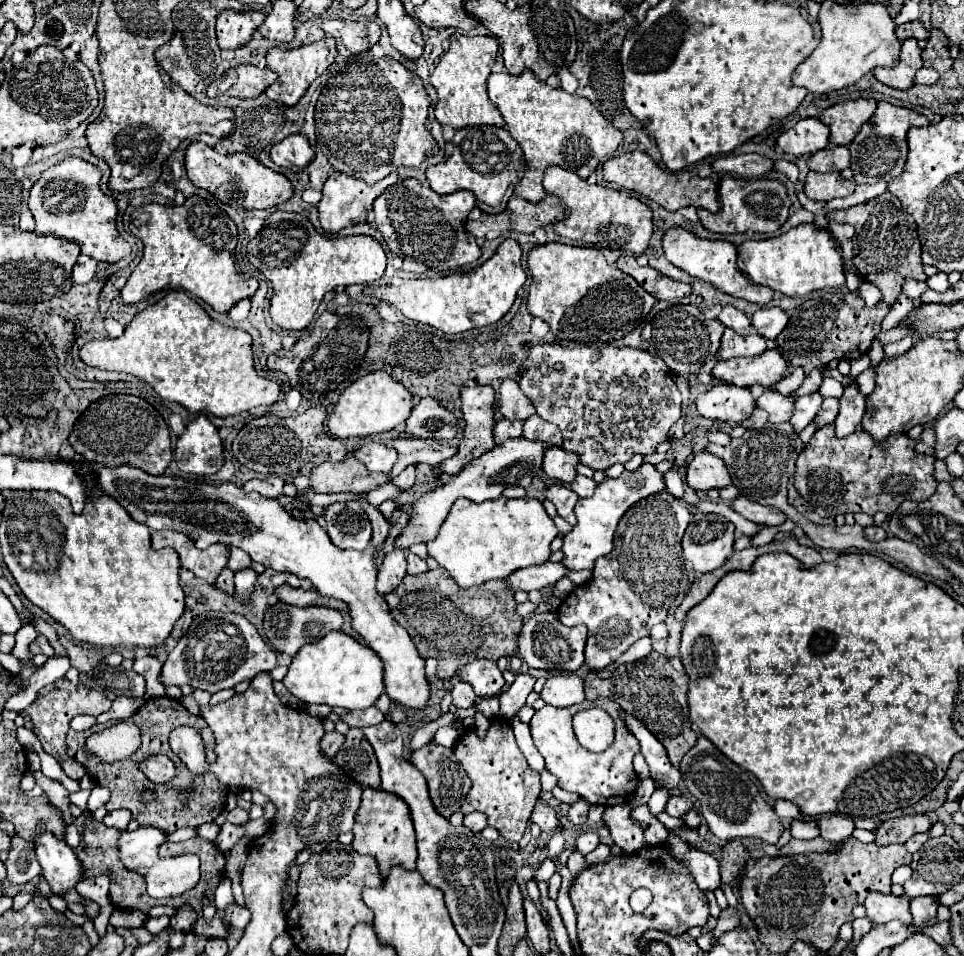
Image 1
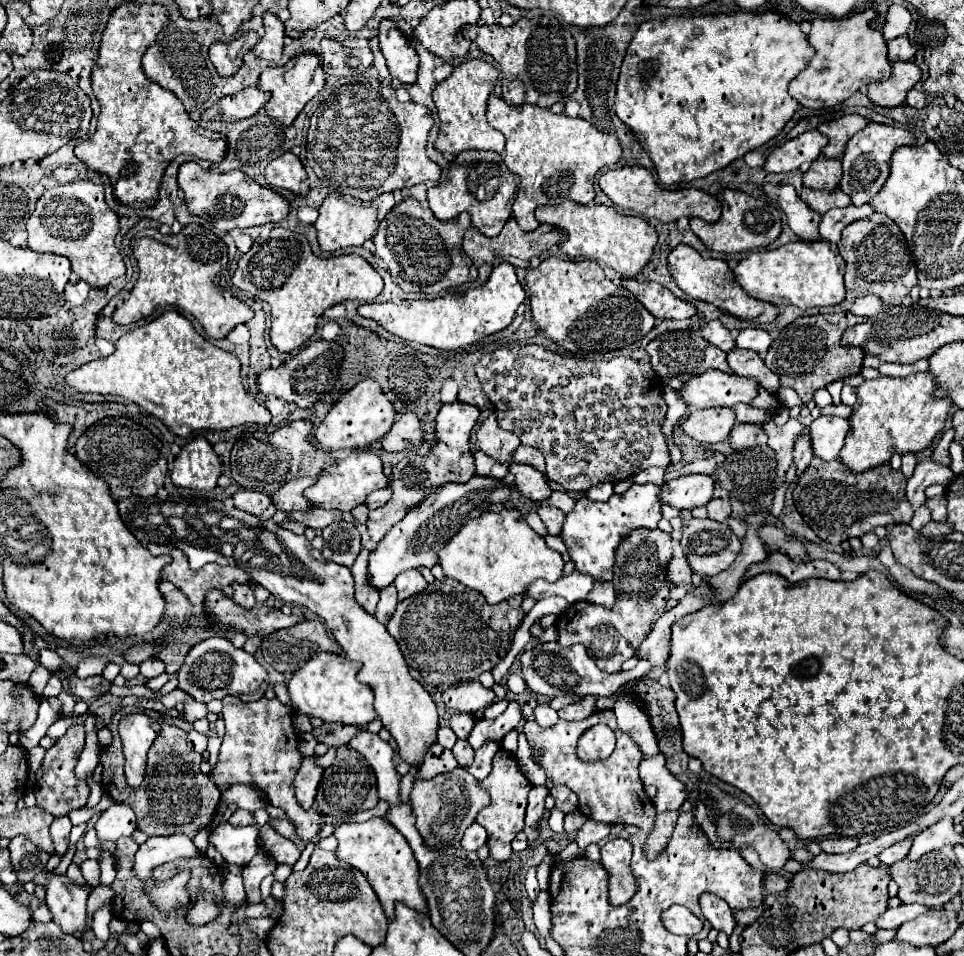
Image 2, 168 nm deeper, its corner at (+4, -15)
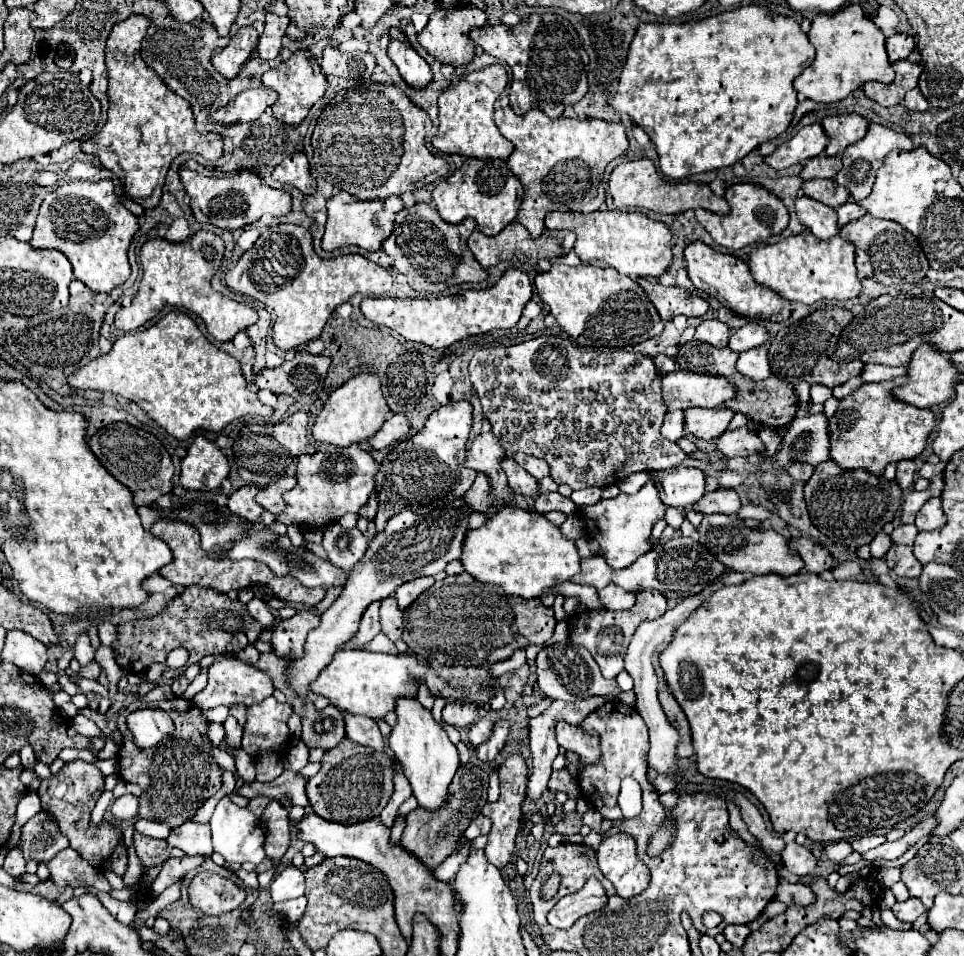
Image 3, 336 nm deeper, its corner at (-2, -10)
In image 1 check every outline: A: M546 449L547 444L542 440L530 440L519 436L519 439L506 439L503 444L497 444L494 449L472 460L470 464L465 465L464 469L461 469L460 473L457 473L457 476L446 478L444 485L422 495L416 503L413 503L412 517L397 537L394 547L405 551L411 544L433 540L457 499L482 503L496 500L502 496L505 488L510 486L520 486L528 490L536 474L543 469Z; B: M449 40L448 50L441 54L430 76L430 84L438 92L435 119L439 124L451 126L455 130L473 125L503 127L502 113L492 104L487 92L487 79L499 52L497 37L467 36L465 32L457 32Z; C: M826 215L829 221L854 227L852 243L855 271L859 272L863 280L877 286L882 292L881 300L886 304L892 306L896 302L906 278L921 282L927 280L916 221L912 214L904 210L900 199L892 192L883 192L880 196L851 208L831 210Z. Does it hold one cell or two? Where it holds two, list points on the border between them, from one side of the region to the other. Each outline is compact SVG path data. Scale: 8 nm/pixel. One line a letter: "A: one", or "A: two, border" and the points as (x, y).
A: one
B: one
C: one

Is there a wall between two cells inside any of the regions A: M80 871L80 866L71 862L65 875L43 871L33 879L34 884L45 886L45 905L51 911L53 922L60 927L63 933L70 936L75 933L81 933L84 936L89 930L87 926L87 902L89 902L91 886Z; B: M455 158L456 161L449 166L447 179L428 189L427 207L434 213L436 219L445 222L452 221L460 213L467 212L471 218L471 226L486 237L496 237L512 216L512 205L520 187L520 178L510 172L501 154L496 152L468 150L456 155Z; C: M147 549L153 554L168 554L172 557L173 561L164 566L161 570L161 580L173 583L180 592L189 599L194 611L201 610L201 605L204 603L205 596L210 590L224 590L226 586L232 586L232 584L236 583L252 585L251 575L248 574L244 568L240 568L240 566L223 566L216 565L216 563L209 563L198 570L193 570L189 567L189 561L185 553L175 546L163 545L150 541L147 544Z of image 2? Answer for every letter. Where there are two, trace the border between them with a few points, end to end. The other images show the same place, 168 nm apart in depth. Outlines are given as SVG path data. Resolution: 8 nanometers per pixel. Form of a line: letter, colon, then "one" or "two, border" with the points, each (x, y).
A: two, border (65, 875), (75, 884), (89, 890)
B: one
C: one

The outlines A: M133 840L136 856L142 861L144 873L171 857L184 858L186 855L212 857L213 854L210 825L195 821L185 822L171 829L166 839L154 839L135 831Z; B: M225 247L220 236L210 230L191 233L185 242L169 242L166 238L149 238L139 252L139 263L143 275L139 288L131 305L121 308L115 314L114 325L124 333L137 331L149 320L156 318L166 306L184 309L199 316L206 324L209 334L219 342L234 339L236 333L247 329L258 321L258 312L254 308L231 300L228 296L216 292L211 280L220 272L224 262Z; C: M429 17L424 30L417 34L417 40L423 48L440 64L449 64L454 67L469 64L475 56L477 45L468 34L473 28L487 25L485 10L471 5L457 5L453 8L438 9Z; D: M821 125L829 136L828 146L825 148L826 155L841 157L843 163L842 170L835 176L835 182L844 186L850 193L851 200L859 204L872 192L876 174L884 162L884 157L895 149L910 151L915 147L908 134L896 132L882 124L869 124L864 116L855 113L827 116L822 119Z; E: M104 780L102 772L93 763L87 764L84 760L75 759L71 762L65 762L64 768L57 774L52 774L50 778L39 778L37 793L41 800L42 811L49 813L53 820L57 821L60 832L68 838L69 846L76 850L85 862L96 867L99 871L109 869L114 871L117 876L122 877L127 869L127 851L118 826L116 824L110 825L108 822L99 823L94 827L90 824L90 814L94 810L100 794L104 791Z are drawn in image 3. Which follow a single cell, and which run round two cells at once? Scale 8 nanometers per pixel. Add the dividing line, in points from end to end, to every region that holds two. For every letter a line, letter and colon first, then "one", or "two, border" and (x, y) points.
A: two, border (165, 839), (170, 846), (179, 848), (186, 854)
B: one
C: one
D: two, border (869, 124), (861, 138), (858, 141), (854, 141), (841, 156)
E: one

